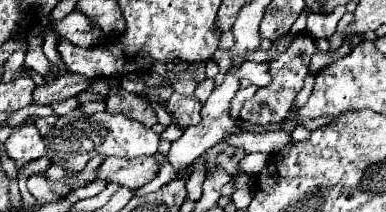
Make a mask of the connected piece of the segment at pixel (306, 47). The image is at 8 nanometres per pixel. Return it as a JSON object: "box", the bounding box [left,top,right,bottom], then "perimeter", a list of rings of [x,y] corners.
{"box":[241,35,315,125],"perimeter":[[[301,35],[301,37],[293,39],[289,49],[277,61],[269,63],[273,83],[269,87],[259,89],[253,99],[245,101],[245,105],[241,109],[241,119],[249,121],[249,123],[257,123],[257,125],[281,123],[285,119],[285,115],[291,111],[295,95],[303,89],[303,79],[305,79],[305,75],[309,71],[309,59],[311,59],[313,53],[315,53],[315,43],[313,43],[313,39],[309,35]]]}

